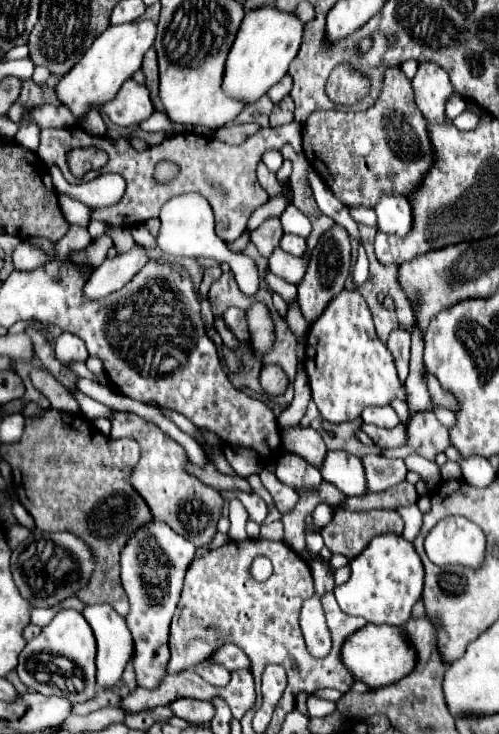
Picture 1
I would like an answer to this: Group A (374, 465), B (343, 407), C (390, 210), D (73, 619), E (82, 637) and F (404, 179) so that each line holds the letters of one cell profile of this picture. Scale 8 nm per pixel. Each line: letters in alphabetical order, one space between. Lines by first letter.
A
B
C
D E
F

